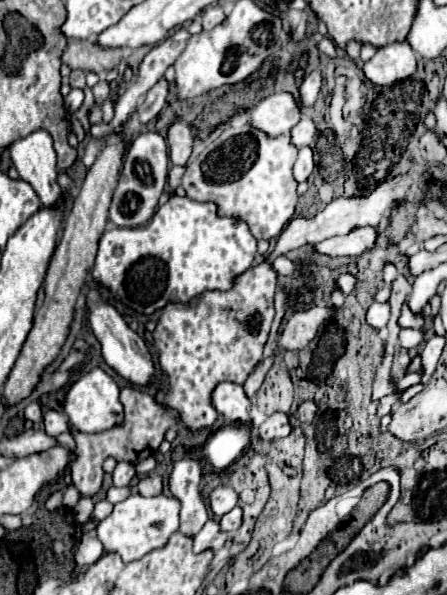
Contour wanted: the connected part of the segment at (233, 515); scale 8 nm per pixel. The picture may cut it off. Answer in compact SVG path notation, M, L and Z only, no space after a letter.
M238 505L220 519L220 527L222 527L222 531L226 531L226 533L238 531L240 525L242 525L242 507L238 507Z

